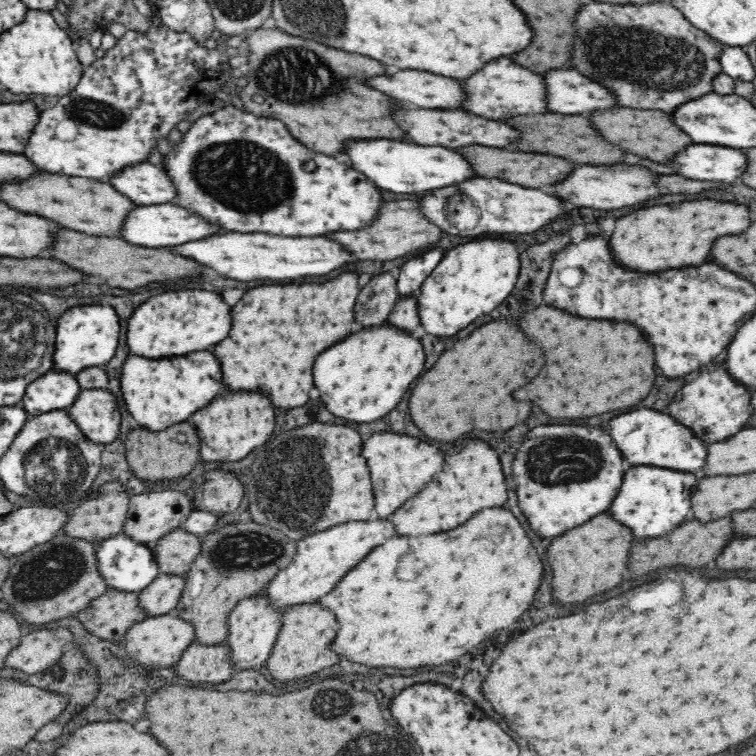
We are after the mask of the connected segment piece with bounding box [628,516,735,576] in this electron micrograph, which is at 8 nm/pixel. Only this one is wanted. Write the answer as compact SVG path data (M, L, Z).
M730 516L710 522L710 524L700 524L696 520L682 524L680 528L672 530L668 536L660 540L644 540L644 544L632 544L628 552L628 570L636 576L644 576L652 570L664 568L664 566L692 566L700 568L712 560L716 560L718 554L734 538L733 526Z

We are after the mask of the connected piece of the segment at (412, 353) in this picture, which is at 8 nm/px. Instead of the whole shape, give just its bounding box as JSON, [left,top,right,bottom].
[314,328,424,422]

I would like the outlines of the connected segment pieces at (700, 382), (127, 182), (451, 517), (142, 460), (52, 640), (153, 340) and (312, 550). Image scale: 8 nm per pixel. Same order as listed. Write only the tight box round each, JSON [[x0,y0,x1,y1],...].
[[666,370,752,444],[112,164,178,204],[392,440,506,536],[125,422,200,481],[4,628,71,674],[126,290,232,360],[263,518,394,612]]

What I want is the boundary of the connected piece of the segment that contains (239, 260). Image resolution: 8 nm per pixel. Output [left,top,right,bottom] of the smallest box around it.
[174,232,354,280]

